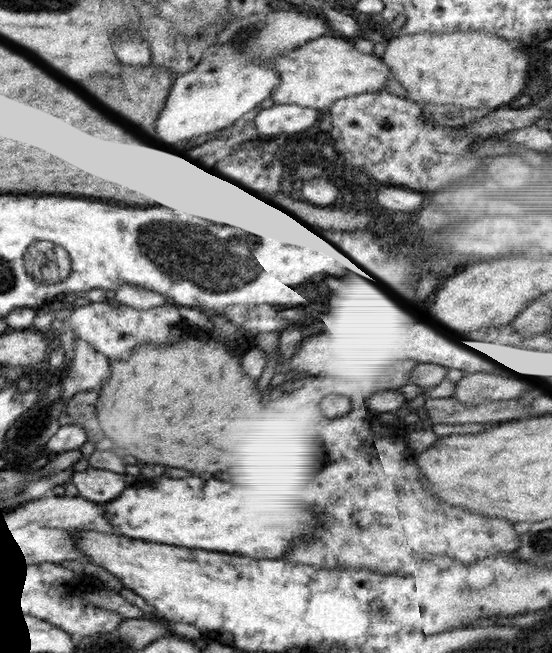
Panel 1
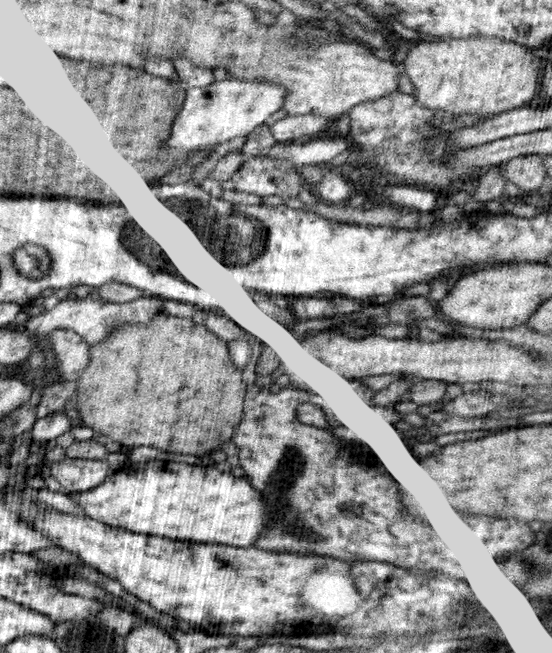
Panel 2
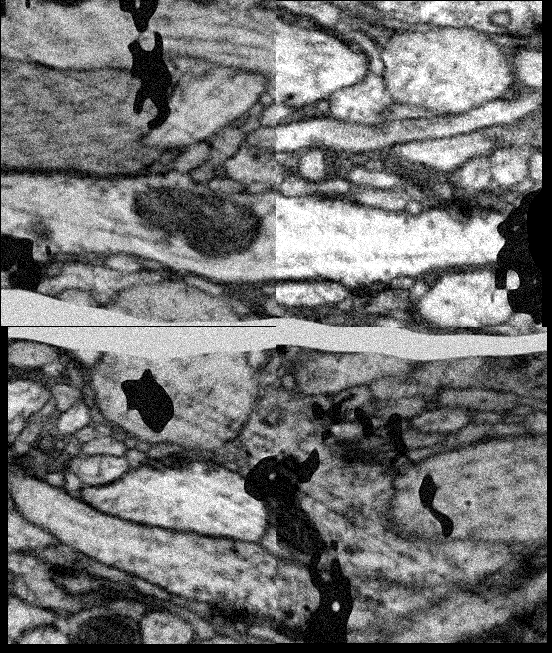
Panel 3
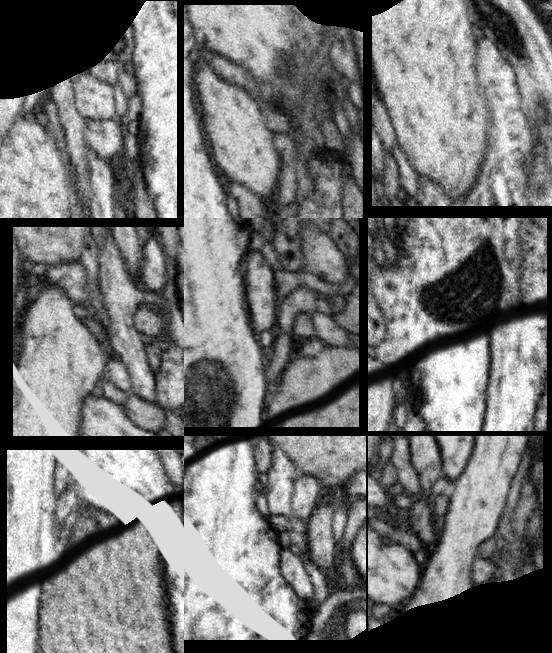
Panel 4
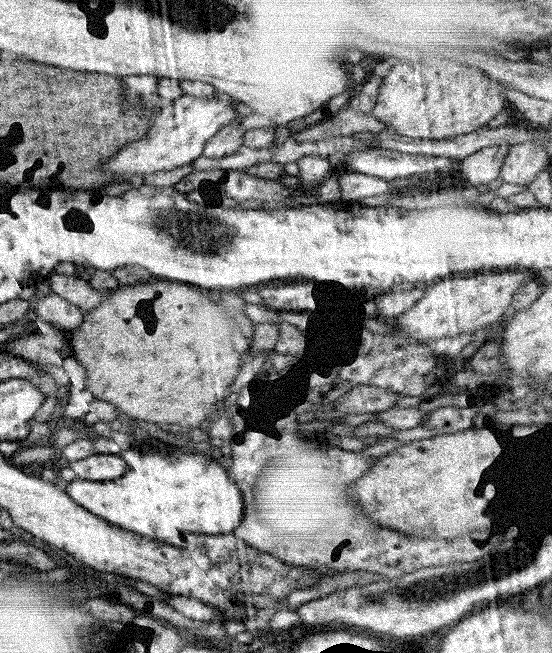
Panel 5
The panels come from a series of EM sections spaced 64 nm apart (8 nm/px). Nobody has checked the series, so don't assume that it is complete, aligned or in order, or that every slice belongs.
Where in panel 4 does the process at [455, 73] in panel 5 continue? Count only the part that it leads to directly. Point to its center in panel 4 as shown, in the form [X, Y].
[28, 199]

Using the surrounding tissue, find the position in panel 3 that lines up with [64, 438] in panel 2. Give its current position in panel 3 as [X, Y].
[86, 434]

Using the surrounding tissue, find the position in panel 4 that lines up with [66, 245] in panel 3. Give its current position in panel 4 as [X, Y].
[254, 512]

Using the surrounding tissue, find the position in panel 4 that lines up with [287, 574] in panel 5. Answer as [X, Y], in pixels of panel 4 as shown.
[540, 281]

